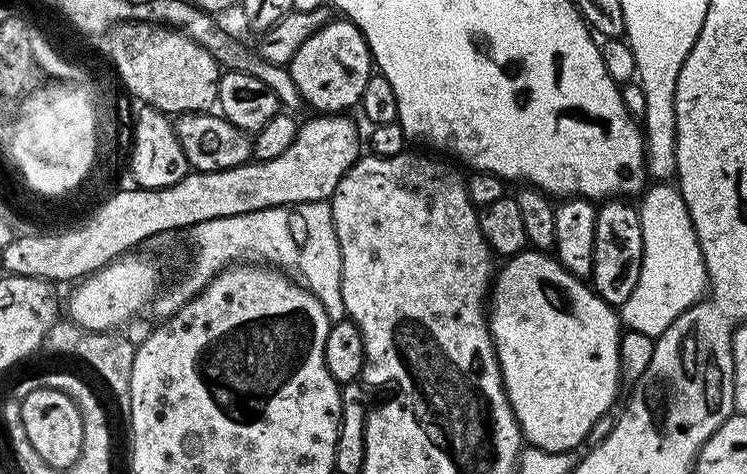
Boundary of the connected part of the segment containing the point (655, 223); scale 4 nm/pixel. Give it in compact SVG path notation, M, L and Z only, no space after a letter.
M656 182L643 193L642 199L644 201L638 204L644 247L642 270L638 274L634 294L619 305L618 315L627 331L655 338L671 326L678 314L697 304L705 295L708 275L679 187L668 182Z

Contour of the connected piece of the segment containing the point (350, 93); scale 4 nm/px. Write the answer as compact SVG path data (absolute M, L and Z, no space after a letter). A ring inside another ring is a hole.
M334 18L298 46L298 54L294 54L290 71L294 86L305 105L316 108L312 110L320 114L344 114L352 110L348 108L355 109L359 105L362 90L366 90L366 82L370 82L374 75L374 61L366 38L358 30L358 26L347 18Z

